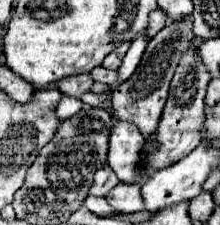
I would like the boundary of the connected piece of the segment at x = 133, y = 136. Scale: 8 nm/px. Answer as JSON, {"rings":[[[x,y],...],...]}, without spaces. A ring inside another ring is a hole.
{"rings":[[[114,121],[110,131],[108,165],[116,177],[124,183],[140,183],[142,173],[142,149],[144,137],[140,129],[130,121]]]}

